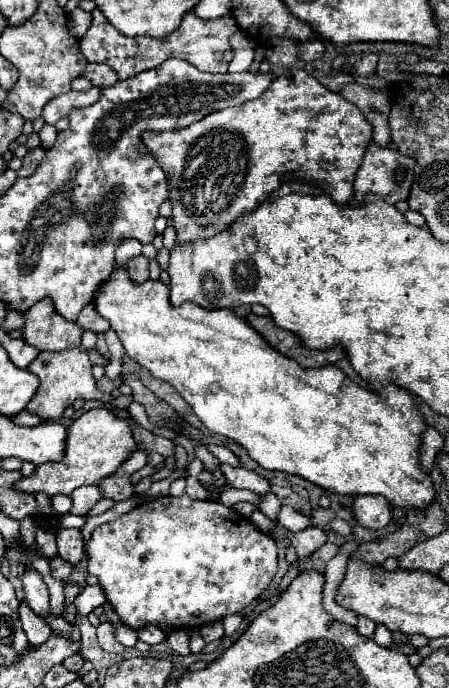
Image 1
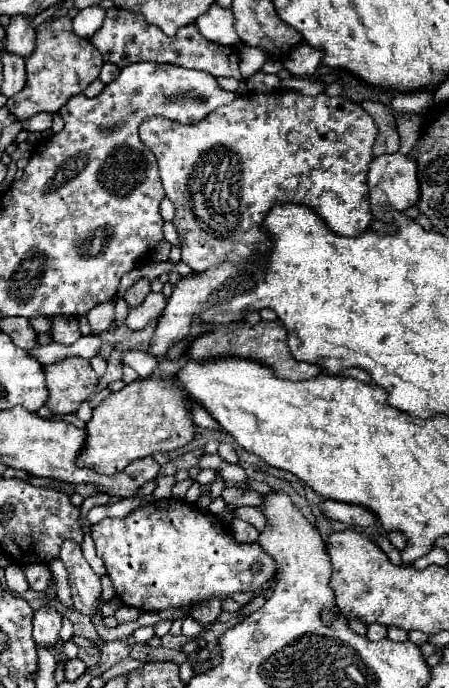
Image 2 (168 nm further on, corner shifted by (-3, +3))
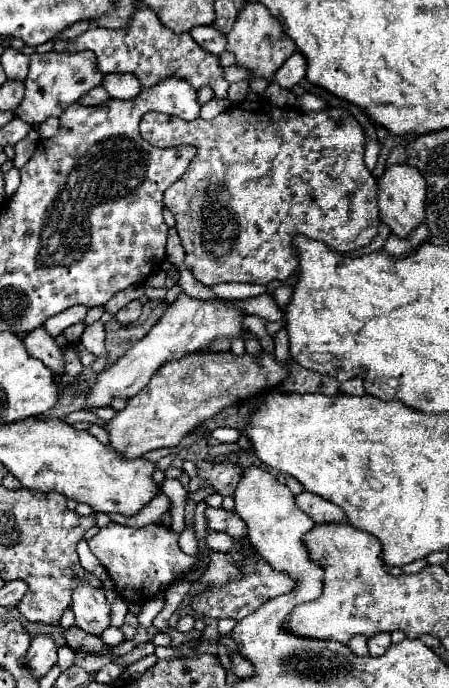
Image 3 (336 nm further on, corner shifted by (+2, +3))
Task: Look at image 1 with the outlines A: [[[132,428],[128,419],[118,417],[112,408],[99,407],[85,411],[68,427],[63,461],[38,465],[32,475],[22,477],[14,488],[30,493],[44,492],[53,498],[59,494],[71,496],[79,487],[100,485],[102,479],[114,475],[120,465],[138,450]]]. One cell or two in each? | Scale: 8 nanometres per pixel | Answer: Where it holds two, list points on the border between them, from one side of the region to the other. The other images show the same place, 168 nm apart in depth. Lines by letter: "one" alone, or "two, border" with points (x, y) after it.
A: one

